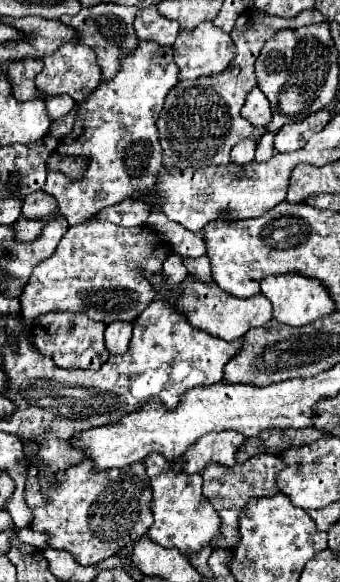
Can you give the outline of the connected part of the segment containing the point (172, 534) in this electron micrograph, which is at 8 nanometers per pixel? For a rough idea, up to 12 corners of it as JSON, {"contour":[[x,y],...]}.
{"contour":[[154,452],[150,540],[186,558],[210,546],[220,516],[202,476]]}

